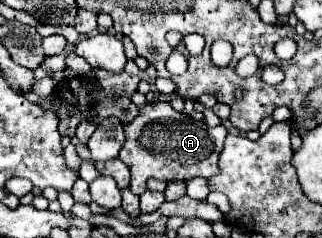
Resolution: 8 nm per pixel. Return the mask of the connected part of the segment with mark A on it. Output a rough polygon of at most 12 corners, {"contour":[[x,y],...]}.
{"contour":[[169,102],[125,124],[119,158],[133,194],[149,178],[211,178],[225,126]]}

